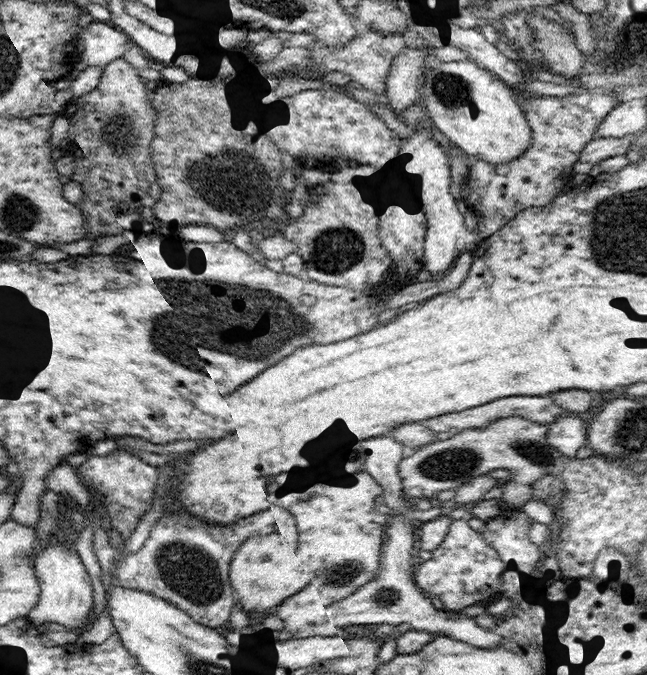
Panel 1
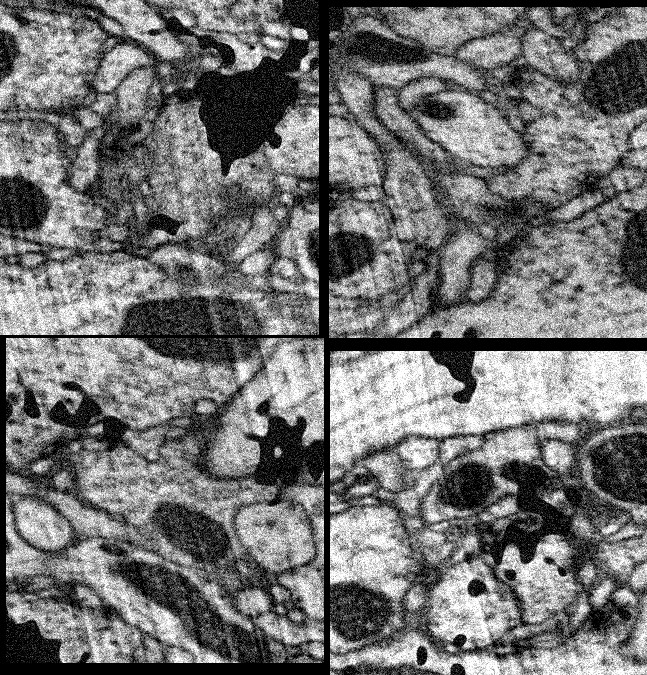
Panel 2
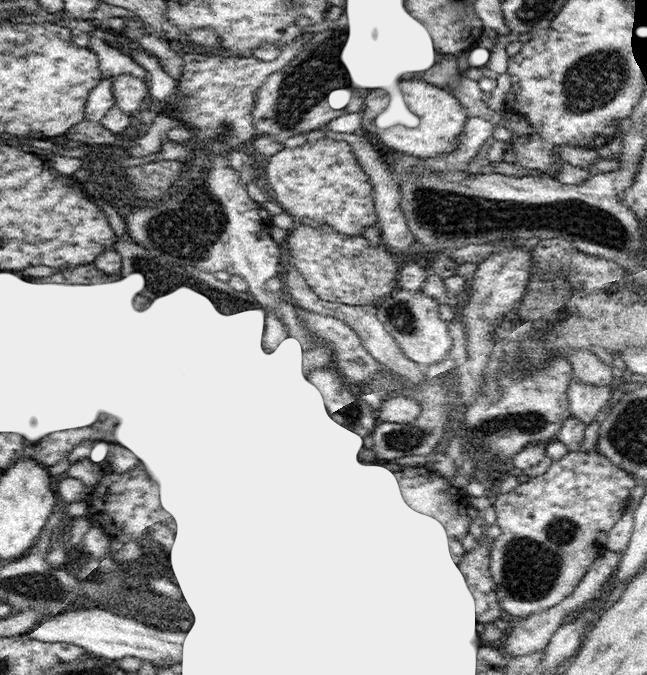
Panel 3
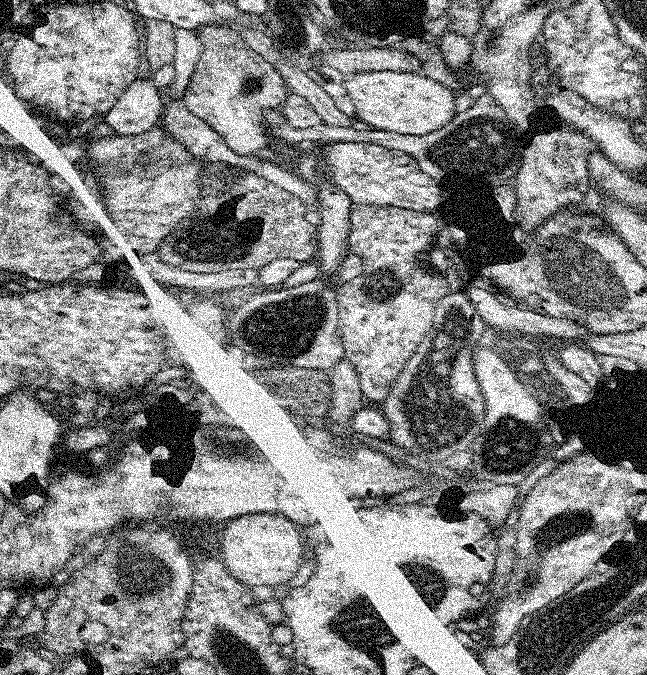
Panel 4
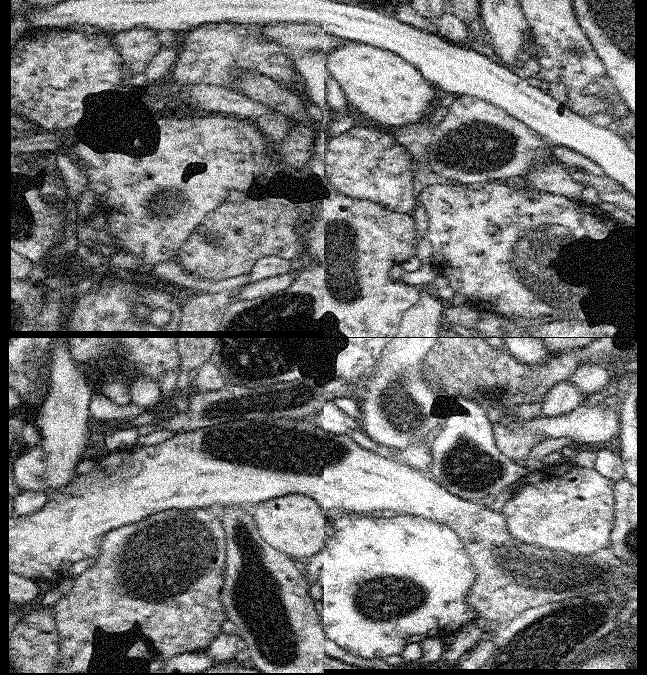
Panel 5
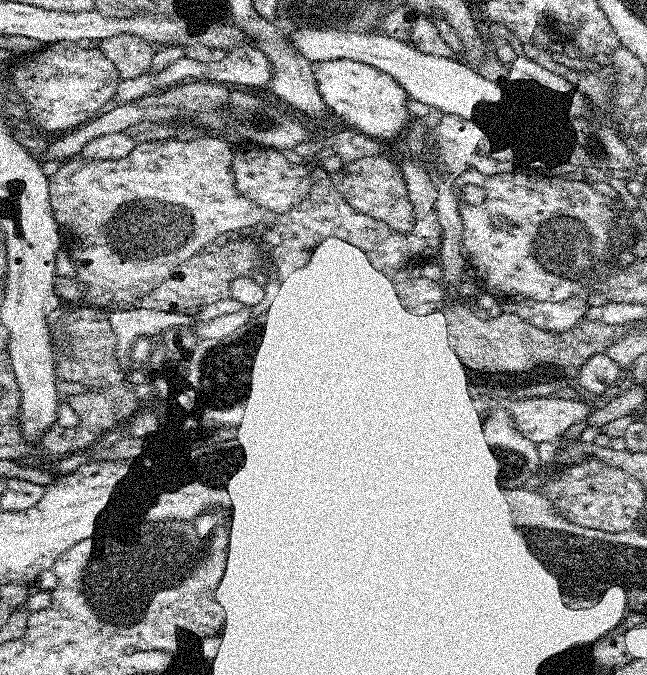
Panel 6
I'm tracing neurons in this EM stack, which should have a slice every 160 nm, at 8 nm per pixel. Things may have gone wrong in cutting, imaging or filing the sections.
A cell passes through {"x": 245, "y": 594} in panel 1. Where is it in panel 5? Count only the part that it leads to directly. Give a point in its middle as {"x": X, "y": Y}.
{"x": 296, "y": 526}

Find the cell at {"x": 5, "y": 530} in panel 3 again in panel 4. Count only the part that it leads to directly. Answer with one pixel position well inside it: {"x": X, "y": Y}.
{"x": 15, "y": 456}

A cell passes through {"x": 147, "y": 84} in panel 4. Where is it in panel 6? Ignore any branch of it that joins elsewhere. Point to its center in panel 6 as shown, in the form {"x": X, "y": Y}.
{"x": 117, "y": 145}

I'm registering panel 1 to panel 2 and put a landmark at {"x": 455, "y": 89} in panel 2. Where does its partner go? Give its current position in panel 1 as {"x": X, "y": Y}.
{"x": 454, "y": 58}

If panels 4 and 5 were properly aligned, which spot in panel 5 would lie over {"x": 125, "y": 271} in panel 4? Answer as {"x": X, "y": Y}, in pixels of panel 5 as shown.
{"x": 160, "y": 254}

